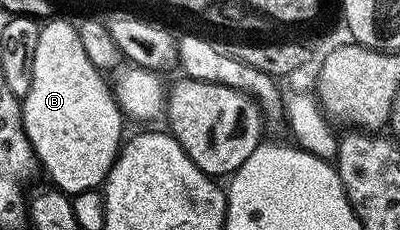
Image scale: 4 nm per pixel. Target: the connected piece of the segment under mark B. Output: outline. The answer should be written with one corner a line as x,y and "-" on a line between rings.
57,18
41,23
31,89
23,97
21,120
38,164
49,174
48,182
74,196
104,184
123,146
123,116
106,76
87,57
76,22

